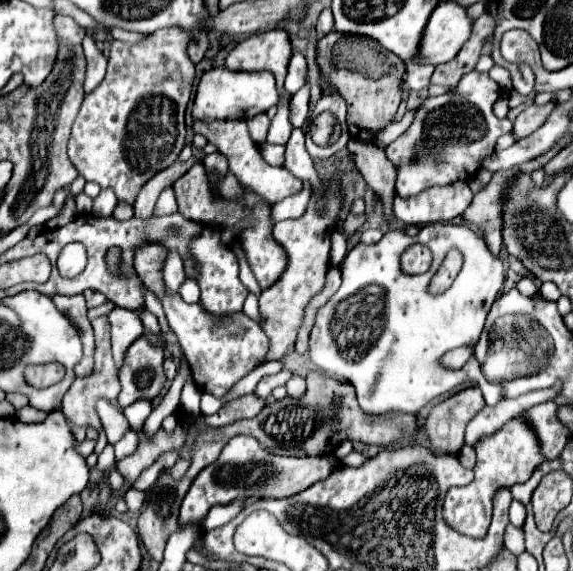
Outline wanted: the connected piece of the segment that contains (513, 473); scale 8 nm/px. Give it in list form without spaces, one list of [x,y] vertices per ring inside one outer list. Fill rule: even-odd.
[[[521,418],[509,420],[493,436],[481,438],[475,446],[475,452],[477,452],[477,464],[473,468],[475,480],[473,480],[473,484],[467,484],[463,488],[451,488],[447,492],[445,504],[443,504],[443,516],[445,516],[447,524],[451,528],[459,530],[461,534],[467,534],[467,536],[473,536],[473,538],[483,538],[487,534],[489,524],[491,524],[493,494],[499,488],[511,488],[513,484],[527,482],[531,478],[533,470],[541,462],[545,462],[545,458],[539,450],[537,436],[533,434],[533,430]]]

